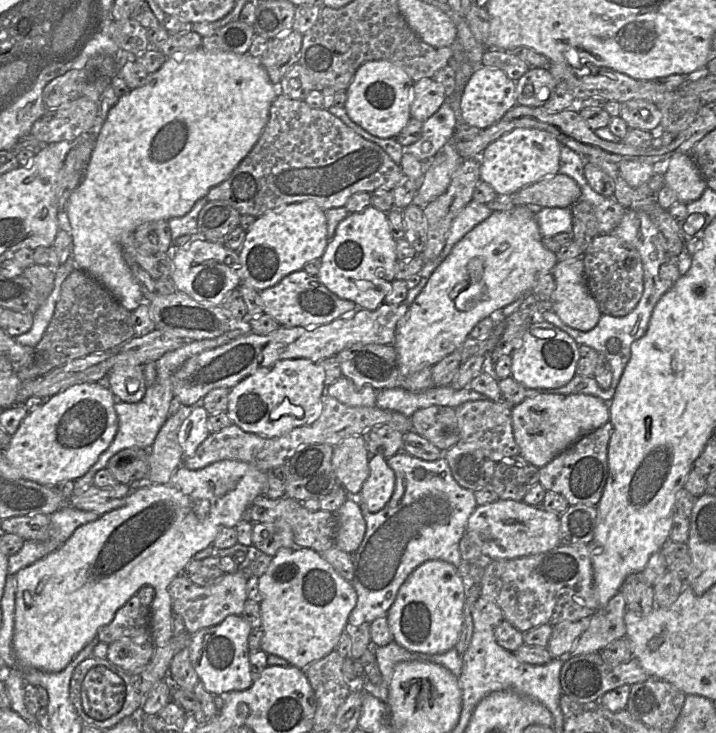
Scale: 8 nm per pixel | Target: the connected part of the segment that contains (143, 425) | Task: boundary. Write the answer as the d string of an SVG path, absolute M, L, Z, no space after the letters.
M248 320L243 326L237 326L213 339L202 339L197 341L187 341L181 347L166 352L162 357L155 361L157 378L153 385L147 387L145 396L136 403L126 403L120 400L115 402L115 410L118 416L118 430L110 446L100 455L92 467L80 478L74 481L73 495L80 495L87 490L93 482L94 475L101 469L107 467L110 458L117 452L126 448L143 448L150 450L154 440L167 420L168 409L173 393L172 376L174 372L190 357L204 351L226 344L240 336L251 332Z

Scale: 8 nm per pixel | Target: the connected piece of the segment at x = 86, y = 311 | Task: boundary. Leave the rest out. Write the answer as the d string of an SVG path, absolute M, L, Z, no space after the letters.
M77 267L62 283L54 315L41 341L25 361L15 362L15 373L22 382L29 381L75 359L116 347L134 336L131 312L102 284Z

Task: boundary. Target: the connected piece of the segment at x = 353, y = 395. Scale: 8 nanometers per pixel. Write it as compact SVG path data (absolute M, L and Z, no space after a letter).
M341 376L326 387L326 394L351 407L376 406L376 391L370 385L358 386L351 379Z

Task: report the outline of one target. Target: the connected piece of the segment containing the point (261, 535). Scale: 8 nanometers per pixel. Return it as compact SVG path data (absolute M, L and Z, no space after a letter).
M284 520L274 523L254 523L252 541L257 549L271 557L281 548L302 548L294 542L292 528Z

